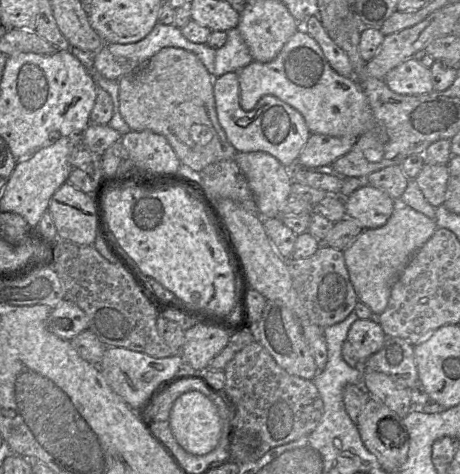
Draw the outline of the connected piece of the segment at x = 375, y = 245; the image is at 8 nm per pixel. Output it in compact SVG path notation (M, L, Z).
M397 205L388 221L379 228L363 229L344 251L345 264L358 301L380 315L387 307L391 289L415 253L437 230L435 220L406 205Z

